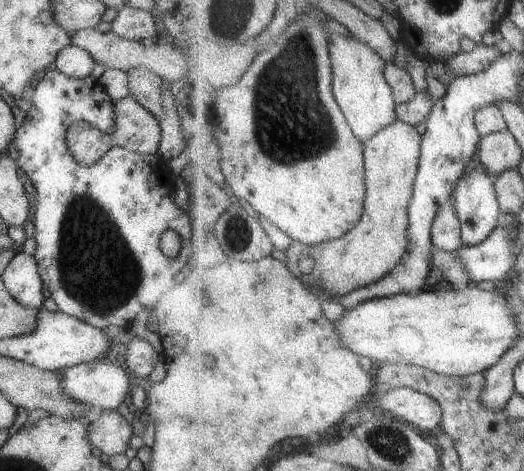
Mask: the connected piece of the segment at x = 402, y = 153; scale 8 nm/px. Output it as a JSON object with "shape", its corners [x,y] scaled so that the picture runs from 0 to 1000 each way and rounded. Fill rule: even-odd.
{"shape":[[[754,257],[721,280],[695,310],[698,344],[698,423],[695,456],[681,480],[643,507],[590,522],[553,516],[542,535],[552,577],[605,633],[605,614],[635,635],[733,592],[779,533],[782,463],[779,442],[788,420],[790,391],[802,357],[805,289],[788,265]]]}

